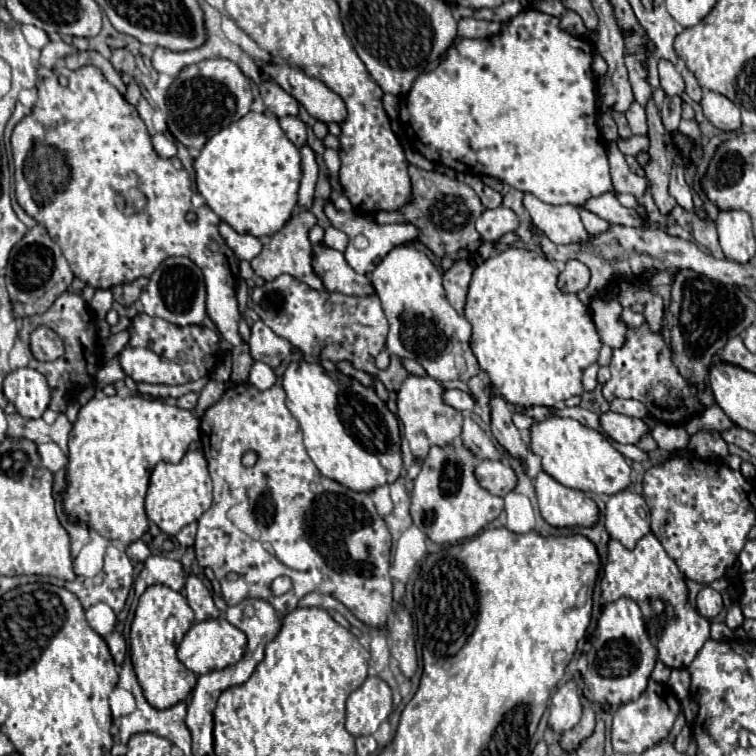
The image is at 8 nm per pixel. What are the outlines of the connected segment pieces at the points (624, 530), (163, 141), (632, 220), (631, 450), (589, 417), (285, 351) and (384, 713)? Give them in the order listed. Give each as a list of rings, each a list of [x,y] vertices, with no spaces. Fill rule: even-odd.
[[[620,491],[606,501],[606,531],[624,547],[634,547],[642,535],[650,533],[650,509],[638,493]]]
[[[156,133],[152,137],[152,145],[160,157],[174,157],[176,155],[176,145],[172,141],[168,141],[162,133]]]
[[[602,193],[598,197],[590,197],[584,205],[584,209],[596,213],[598,217],[606,219],[610,225],[624,225],[624,227],[656,227],[654,223],[642,223],[642,219],[632,211],[618,203],[614,193]]]
[[[612,441],[612,445],[614,445],[626,459],[632,459],[632,461],[646,461],[646,459],[648,459],[648,453],[642,451],[640,447],[636,447],[636,445],[622,445],[622,443],[616,443],[616,441]]]
[[[562,407],[562,409],[556,409],[554,415],[562,415],[562,417],[572,417],[576,421],[580,421],[582,425],[590,427],[590,429],[600,429],[600,415],[596,415],[594,411],[588,411],[588,409],[582,409],[582,407]]]
[[[256,321],[252,325],[252,335],[250,335],[248,347],[250,347],[250,355],[254,361],[262,361],[270,367],[278,367],[292,353],[292,345],[286,339],[278,337],[262,321]]]
[[[368,677],[346,701],[346,729],[354,735],[372,735],[392,711],[392,691],[380,677]]]

